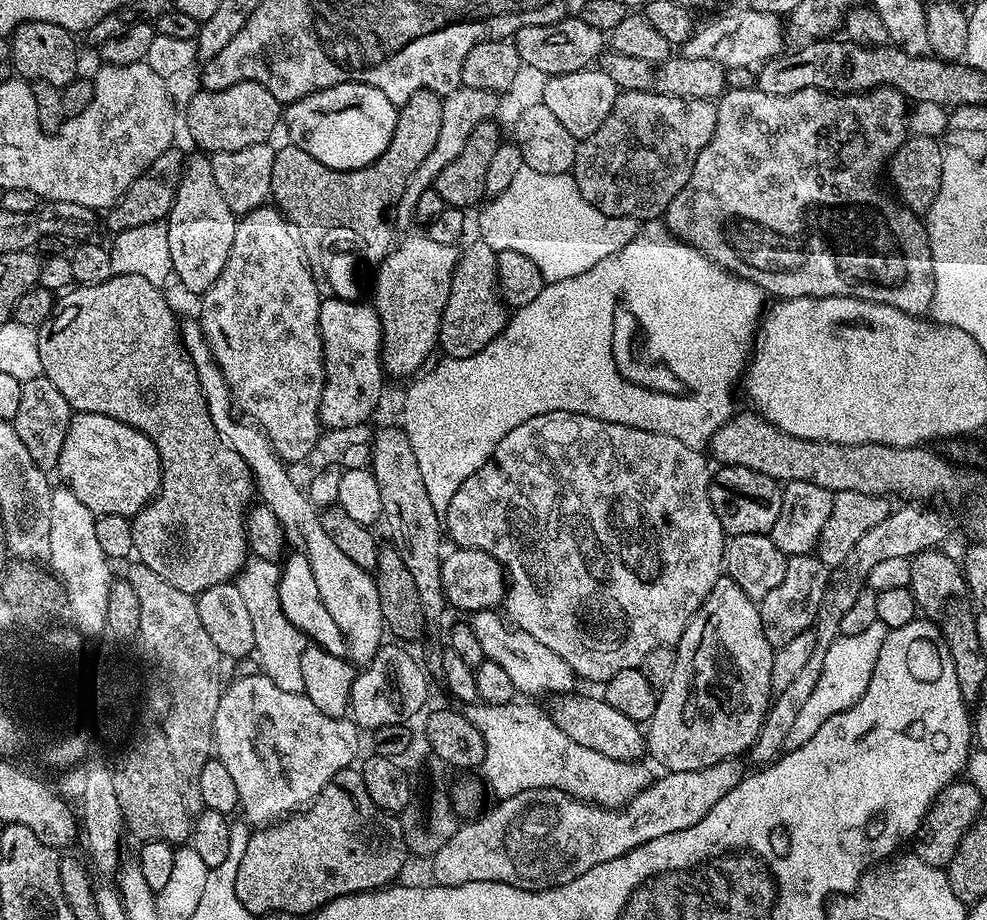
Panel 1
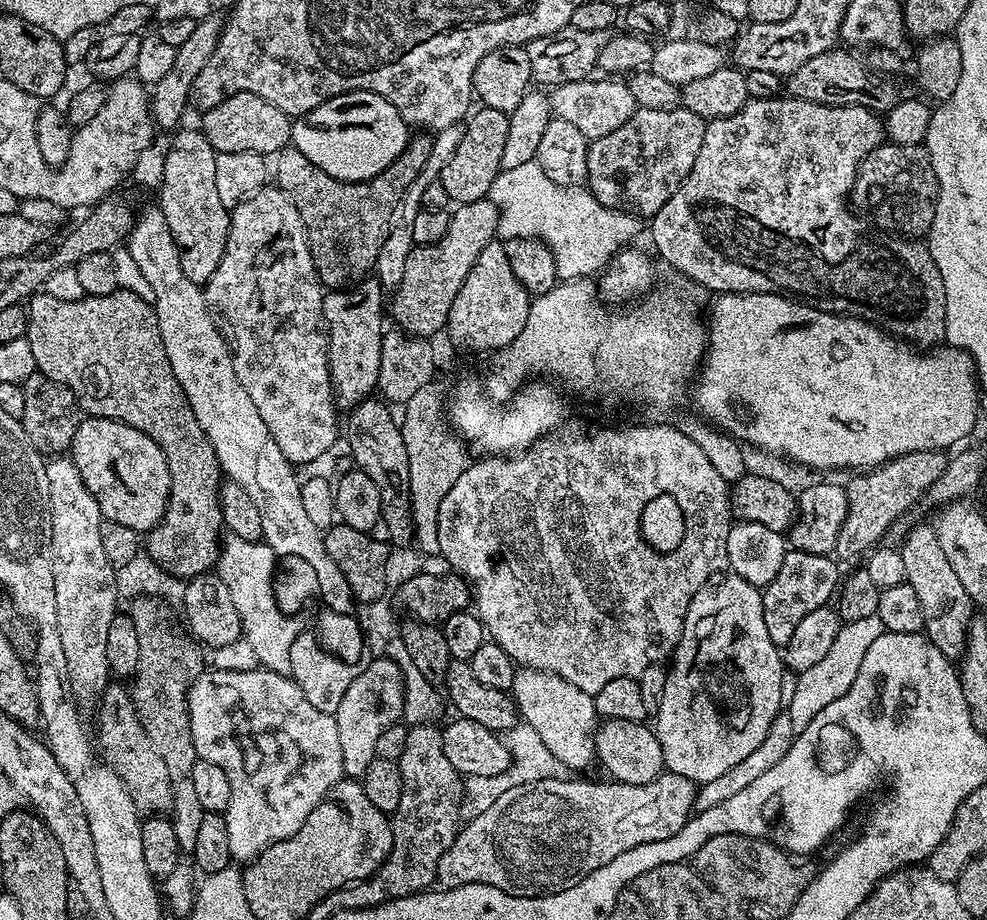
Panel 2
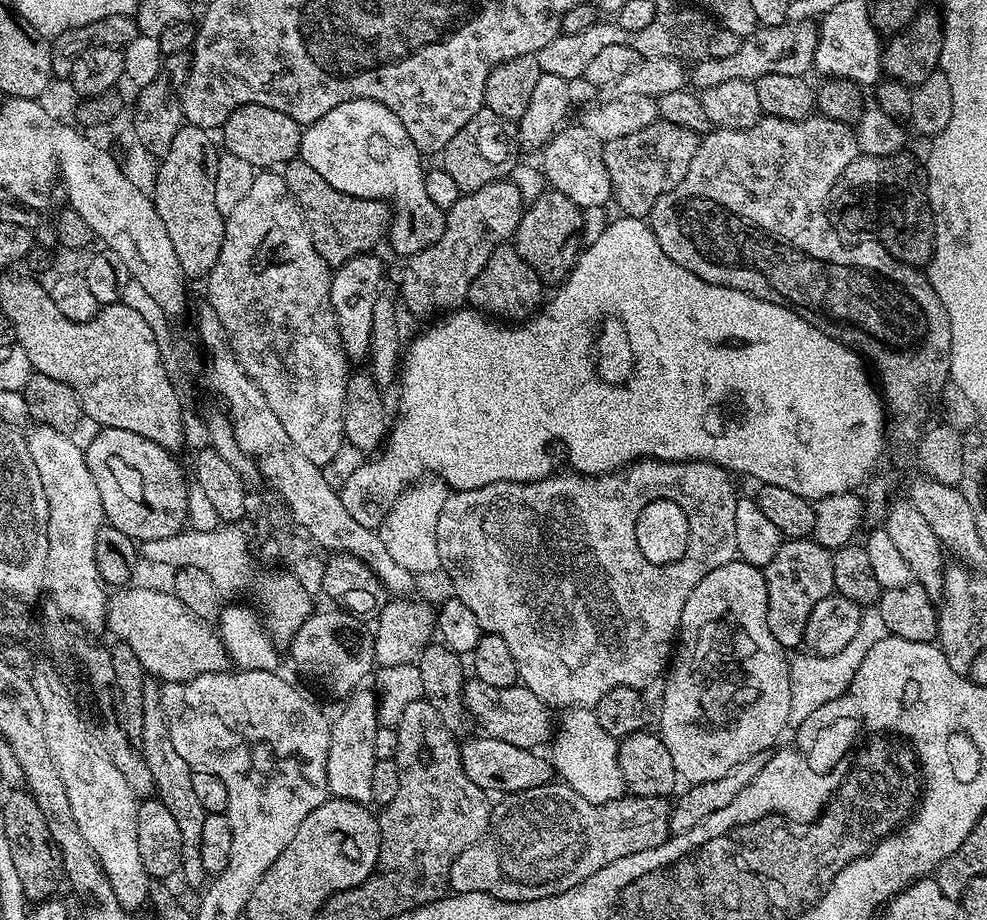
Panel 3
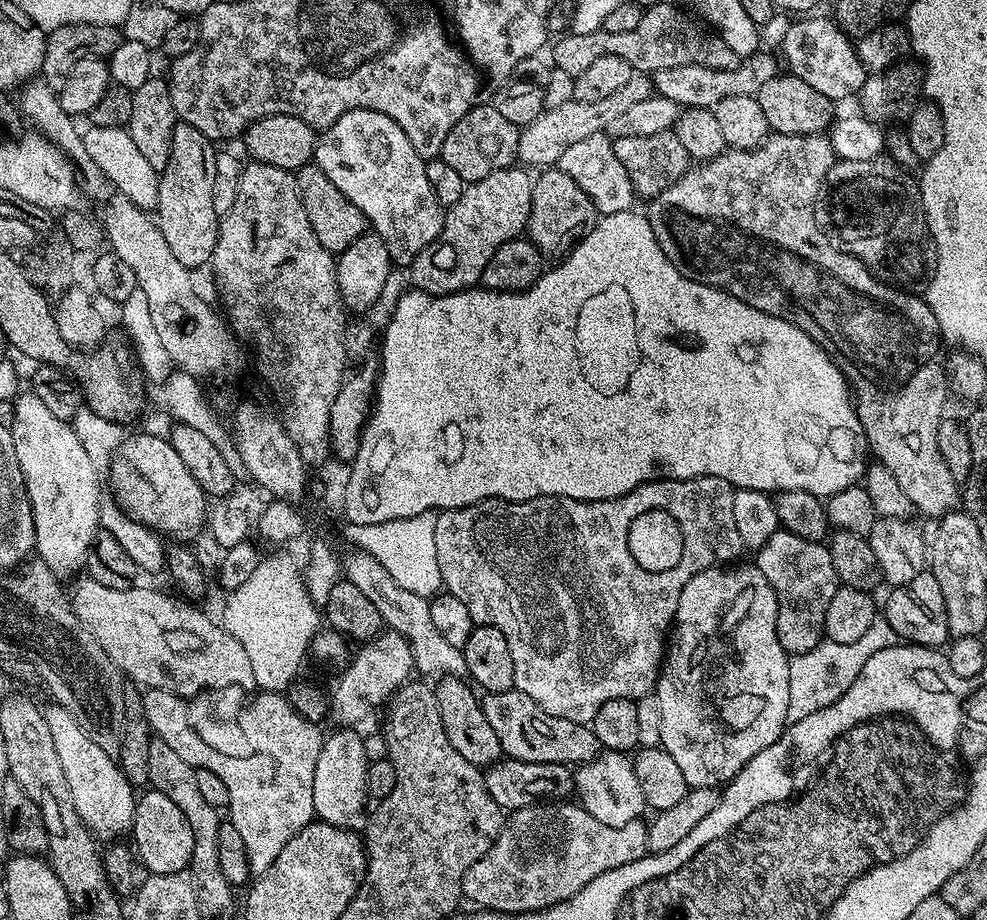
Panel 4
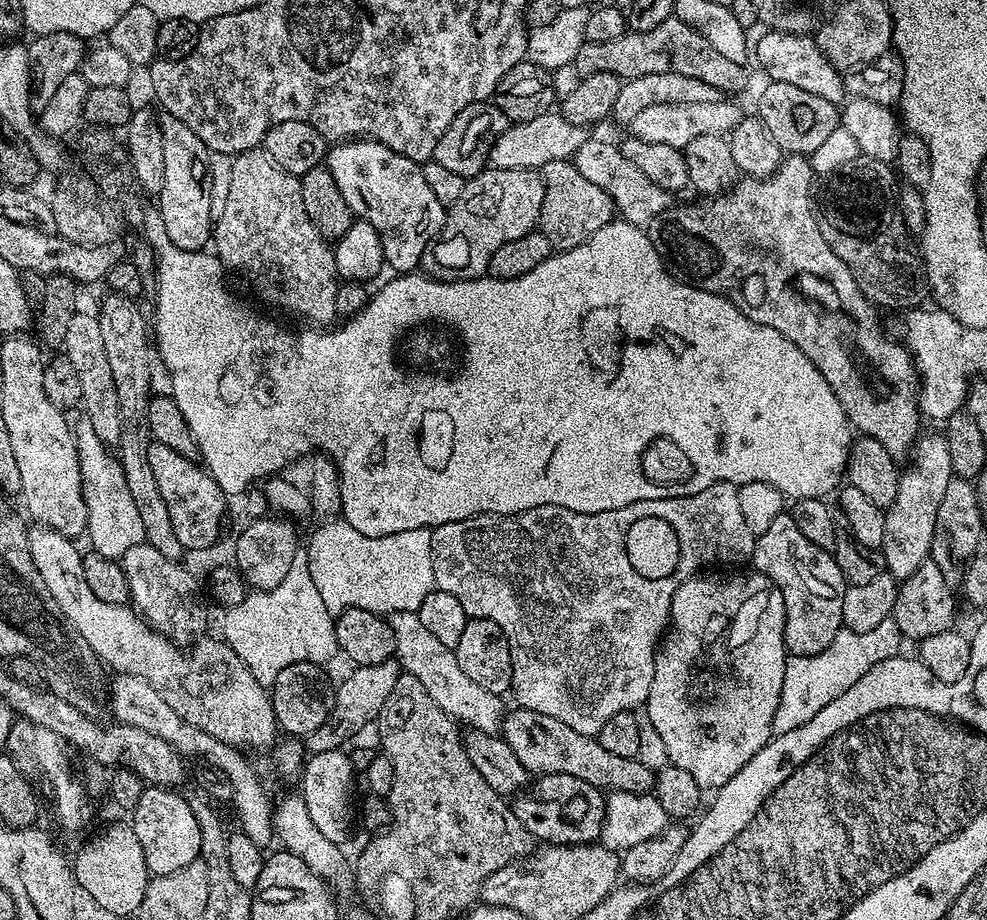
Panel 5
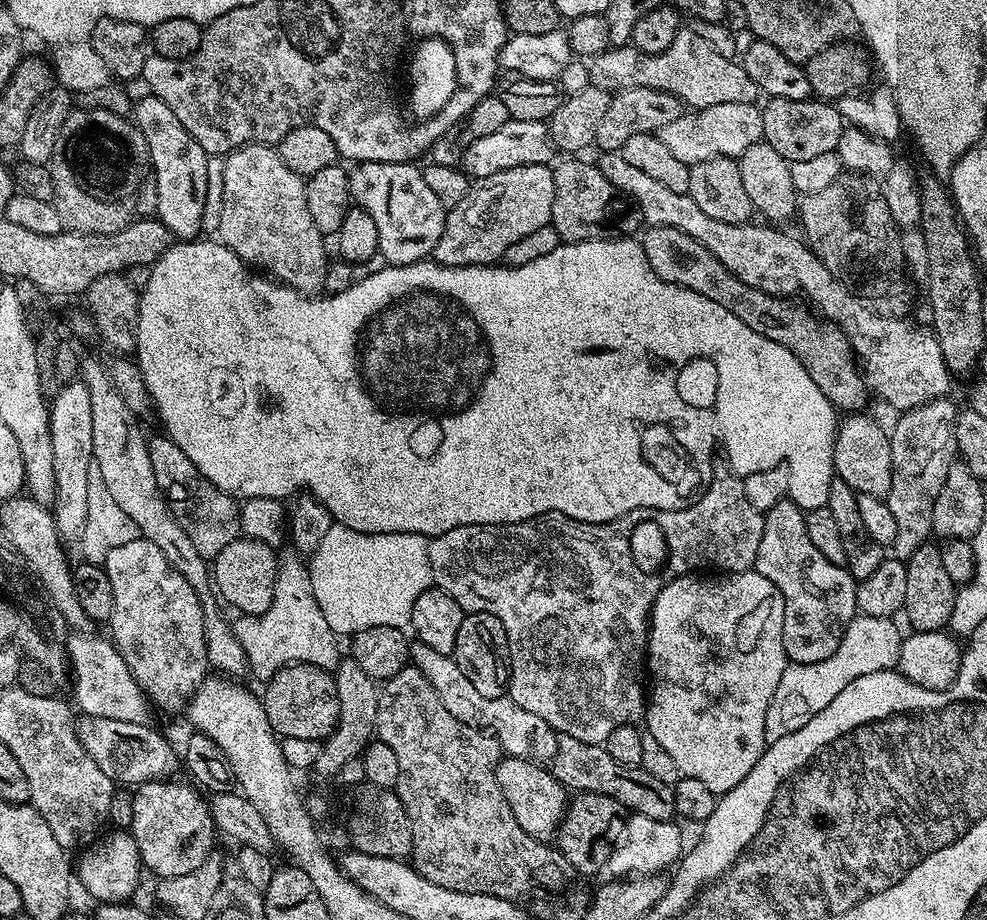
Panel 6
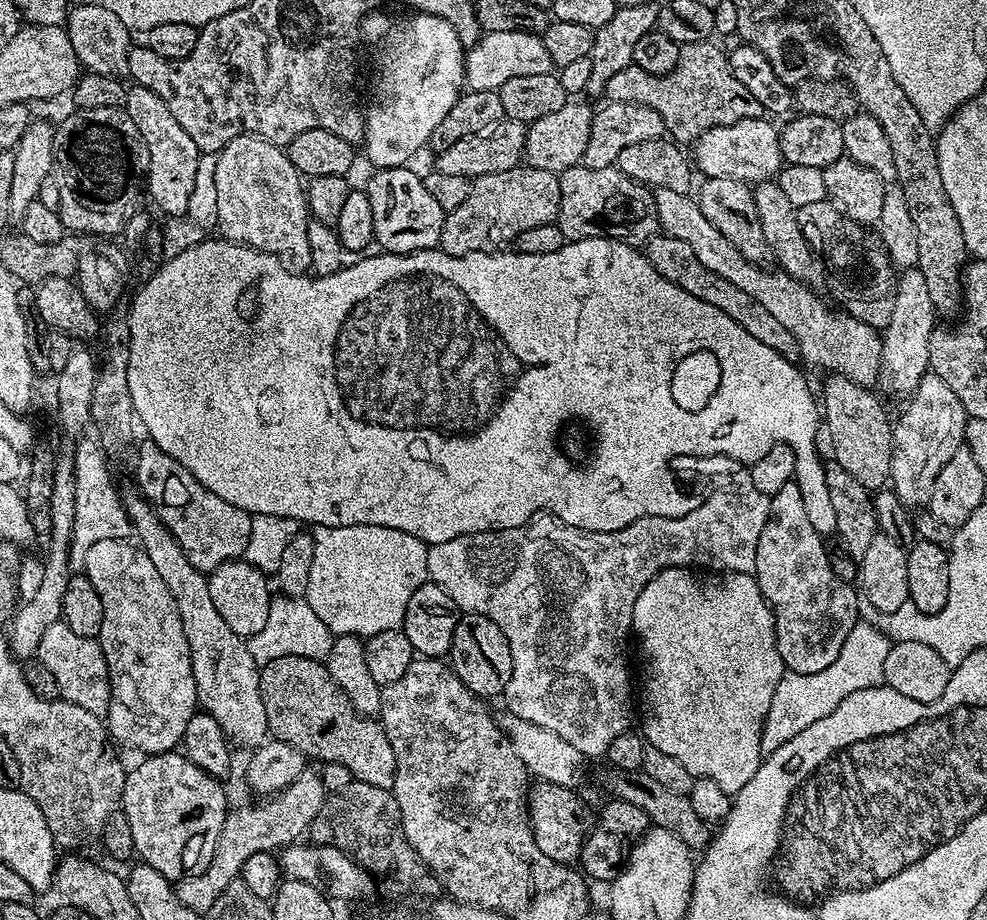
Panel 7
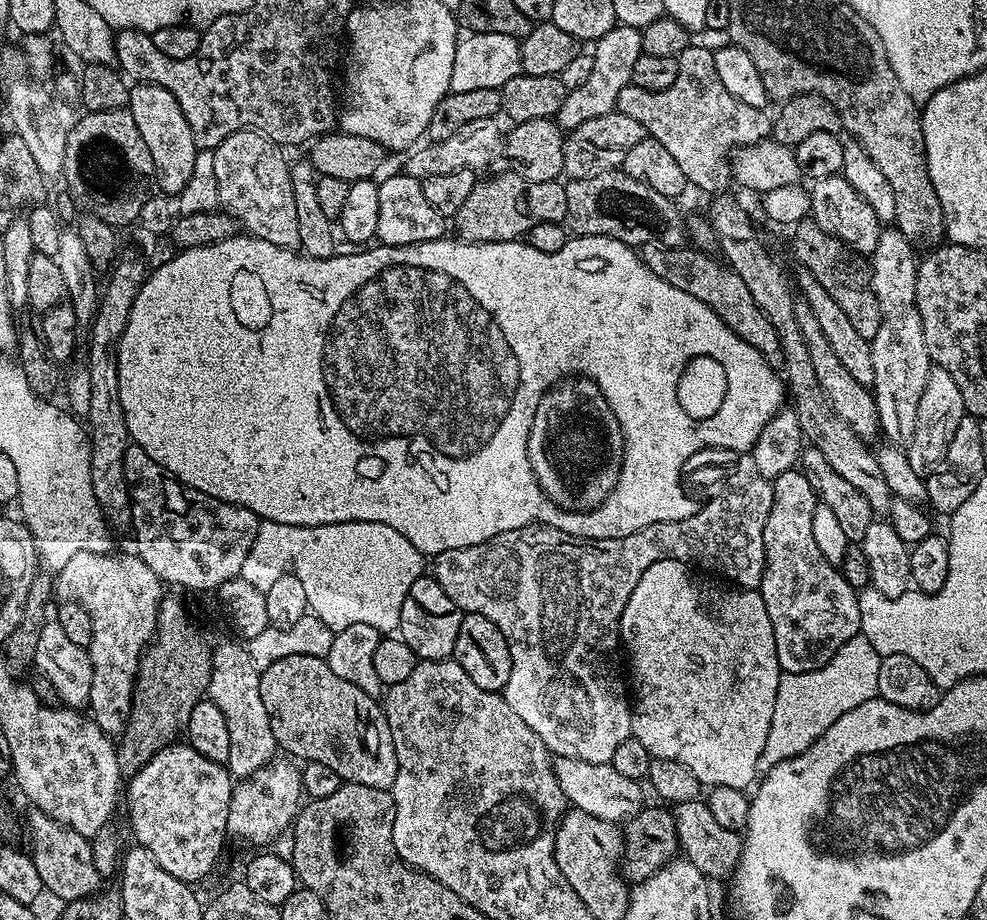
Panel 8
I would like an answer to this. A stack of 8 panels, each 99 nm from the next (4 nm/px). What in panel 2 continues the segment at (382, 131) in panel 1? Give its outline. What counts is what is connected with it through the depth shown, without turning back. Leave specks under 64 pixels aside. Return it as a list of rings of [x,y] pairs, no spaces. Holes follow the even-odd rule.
[[[347,92],[322,102],[305,116],[295,117],[290,144],[302,150],[318,170],[326,170],[339,180],[358,182],[382,174],[402,154],[409,139],[409,124],[386,98],[373,92]]]

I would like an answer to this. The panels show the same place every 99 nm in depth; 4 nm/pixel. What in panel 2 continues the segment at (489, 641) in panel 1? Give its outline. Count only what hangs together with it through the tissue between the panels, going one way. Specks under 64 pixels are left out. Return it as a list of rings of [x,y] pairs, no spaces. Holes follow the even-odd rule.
[[[517,667],[510,693],[516,701],[519,719],[529,724],[546,742],[546,748],[570,770],[588,768],[597,759],[596,729],[598,715],[593,693],[578,690],[566,678],[537,668]]]

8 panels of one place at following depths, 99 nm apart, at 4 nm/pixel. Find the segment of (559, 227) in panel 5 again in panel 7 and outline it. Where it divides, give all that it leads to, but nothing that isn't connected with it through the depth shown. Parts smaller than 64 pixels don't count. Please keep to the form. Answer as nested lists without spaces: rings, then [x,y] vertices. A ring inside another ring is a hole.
[[[577,166],[559,173],[560,209],[556,225],[568,242],[603,242],[614,240],[640,250],[650,238],[661,235],[660,219],[653,189],[638,184],[613,166],[594,170]]]

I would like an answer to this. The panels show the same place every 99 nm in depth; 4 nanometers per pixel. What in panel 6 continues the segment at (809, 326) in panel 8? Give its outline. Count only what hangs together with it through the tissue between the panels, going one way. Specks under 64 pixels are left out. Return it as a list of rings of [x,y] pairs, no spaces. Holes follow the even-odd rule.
[[[848,414],[839,421],[832,466],[838,479],[846,482],[846,486],[850,486],[856,493],[884,498],[892,485],[890,432],[878,421],[864,415]]]

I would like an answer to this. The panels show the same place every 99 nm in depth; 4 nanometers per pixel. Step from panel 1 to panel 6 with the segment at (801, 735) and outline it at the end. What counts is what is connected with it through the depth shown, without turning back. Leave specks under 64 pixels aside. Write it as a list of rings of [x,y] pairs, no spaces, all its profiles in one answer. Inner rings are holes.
[[[857,614],[850,626],[846,626],[846,634],[842,634],[842,642],[838,642],[838,650],[830,654],[830,658],[822,658],[822,662],[809,664],[788,663],[782,670],[782,679],[778,682],[778,690],[774,690],[774,698],[770,698],[766,710],[765,741],[771,742],[790,734],[794,730],[802,730],[814,714],[822,714],[854,678],[863,678],[866,674],[878,674],[878,670],[893,670],[900,662],[900,641],[902,631],[897,621],[890,616],[866,616]]]

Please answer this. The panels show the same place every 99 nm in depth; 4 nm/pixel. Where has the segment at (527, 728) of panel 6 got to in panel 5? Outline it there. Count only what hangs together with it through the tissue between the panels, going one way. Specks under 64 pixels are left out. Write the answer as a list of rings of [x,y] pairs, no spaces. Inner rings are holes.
[[[394,612],[387,617],[387,622],[394,630],[395,659],[407,675],[418,678],[422,686],[426,686],[426,694],[442,706],[442,710],[457,722],[465,720],[471,729],[479,732],[499,733],[502,721],[506,715],[504,700],[490,694],[490,690],[482,690],[478,682],[473,682],[458,666],[455,651],[442,646],[442,641],[436,637],[427,626],[422,626],[419,612]]]

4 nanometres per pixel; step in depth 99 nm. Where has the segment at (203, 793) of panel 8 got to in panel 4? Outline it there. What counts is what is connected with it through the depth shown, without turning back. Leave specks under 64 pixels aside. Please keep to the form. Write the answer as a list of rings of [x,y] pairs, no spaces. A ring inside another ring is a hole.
[[[148,790],[137,799],[130,839],[139,863],[144,863],[153,876],[182,872],[192,863],[194,833],[190,831],[190,822],[186,822],[186,814],[178,810],[178,805],[161,792]]]

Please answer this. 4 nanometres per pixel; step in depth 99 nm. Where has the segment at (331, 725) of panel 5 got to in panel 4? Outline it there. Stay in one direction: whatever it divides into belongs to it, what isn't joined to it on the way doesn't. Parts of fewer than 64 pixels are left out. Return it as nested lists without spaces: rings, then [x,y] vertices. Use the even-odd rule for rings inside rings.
[[[391,630],[381,631],[380,635],[361,643],[360,648],[355,649],[354,655],[349,659],[336,689],[330,692],[330,704],[332,700],[332,716],[337,720],[340,728],[352,728],[360,726],[364,719],[375,710],[376,707],[387,705],[396,695],[403,684],[409,683],[413,675],[412,655],[410,654],[410,642],[402,638],[397,632]]]

